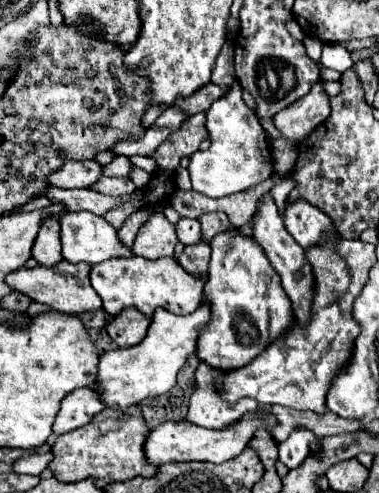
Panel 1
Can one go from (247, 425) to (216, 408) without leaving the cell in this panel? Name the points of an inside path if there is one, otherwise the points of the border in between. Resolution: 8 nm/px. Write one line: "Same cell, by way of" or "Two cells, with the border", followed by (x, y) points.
Two cells, with the border (186, 419), (204, 428), (224, 429), (230, 426), (230, 424), (237, 422), (244, 414), (258, 409)

